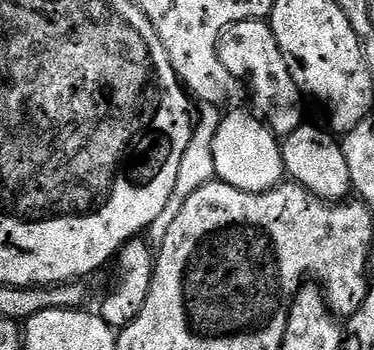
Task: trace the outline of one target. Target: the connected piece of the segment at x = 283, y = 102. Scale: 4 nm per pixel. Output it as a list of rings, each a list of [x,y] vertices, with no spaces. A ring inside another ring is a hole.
[[[244,20],[227,26],[217,43],[217,53],[219,62],[223,62],[223,66],[227,66],[231,75],[241,81],[251,93],[252,115],[274,136],[284,138],[302,127],[303,93],[279,50],[279,42],[275,42],[275,34],[269,23],[265,20]]]

